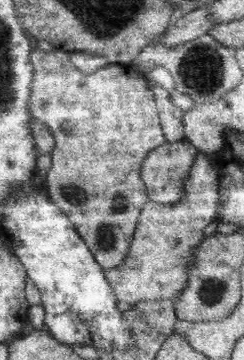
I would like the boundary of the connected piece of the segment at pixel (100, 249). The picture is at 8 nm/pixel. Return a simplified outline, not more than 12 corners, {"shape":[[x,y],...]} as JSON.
{"shape":[[36,49],[47,192],[100,267],[128,257],[167,143],[132,65]]}

